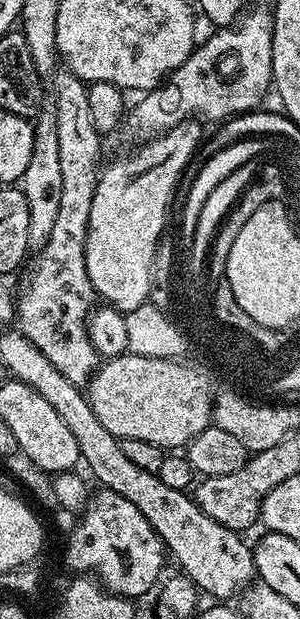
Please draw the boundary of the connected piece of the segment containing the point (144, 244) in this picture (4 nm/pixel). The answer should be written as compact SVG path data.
M186 120L184 122L179 122L177 125L170 128L166 134L158 134L156 138L150 138L148 140L142 141L141 146L138 150L133 150L130 152L126 158L121 158L118 162L113 162L104 167L100 171L99 177L97 179L97 187L95 188L95 196L91 200L91 212L89 213L89 219L87 220L87 240L85 241L85 259L87 260L87 276L91 280L93 285L93 293L98 299L104 300L109 306L116 310L122 312L128 312L139 308L140 306L146 305L151 298L151 260L155 256L155 248L157 247L157 242L166 233L165 230L165 217L169 214L169 205L173 202L173 193L179 190L177 181L179 176L183 172L183 168L191 160L191 156L196 152L198 146L201 145L203 141L203 133L201 134L202 123L197 120Z

